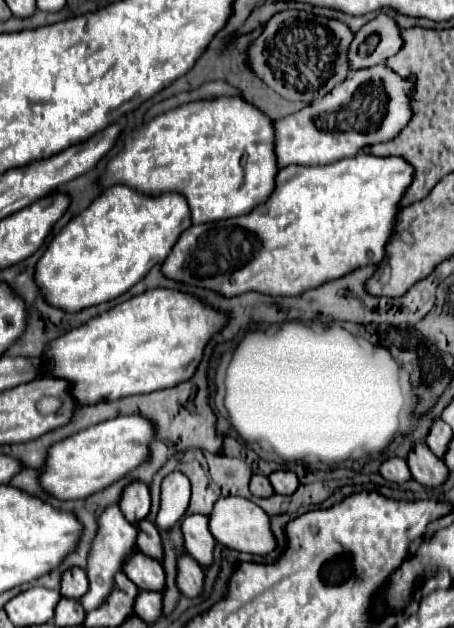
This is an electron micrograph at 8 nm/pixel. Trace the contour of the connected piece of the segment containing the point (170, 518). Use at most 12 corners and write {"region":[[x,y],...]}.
{"region":[[171,473],[161,485],[155,525],[171,531],[189,507],[189,479]]}

